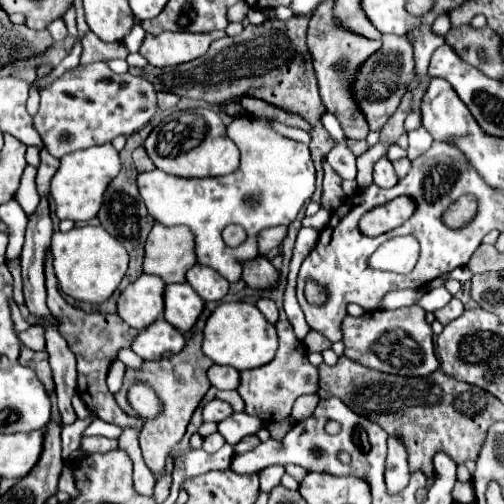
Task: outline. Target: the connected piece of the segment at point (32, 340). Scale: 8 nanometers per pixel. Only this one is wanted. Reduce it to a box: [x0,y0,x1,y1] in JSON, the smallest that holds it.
[18,324,46,350]

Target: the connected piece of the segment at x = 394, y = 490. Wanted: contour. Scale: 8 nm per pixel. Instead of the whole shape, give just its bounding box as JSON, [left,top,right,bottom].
[386,438,408,494]

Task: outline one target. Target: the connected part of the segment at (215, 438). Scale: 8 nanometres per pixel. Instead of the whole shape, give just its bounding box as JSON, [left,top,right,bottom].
[204,432,224,454]

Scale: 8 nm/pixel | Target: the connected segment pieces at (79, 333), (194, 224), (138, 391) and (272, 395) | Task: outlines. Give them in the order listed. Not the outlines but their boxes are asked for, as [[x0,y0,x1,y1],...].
[[44,252,144,430],[136,114,316,282],[128,382,164,420],[238,318,318,422]]

